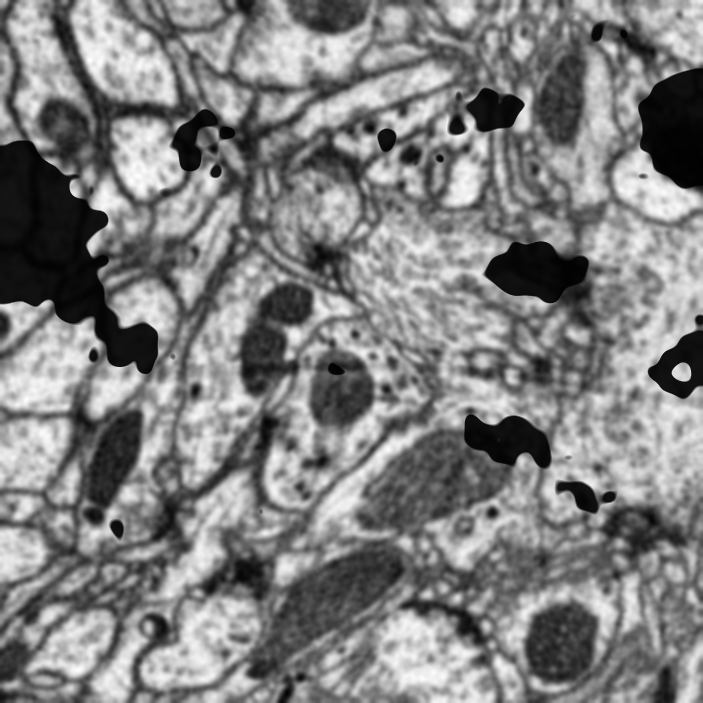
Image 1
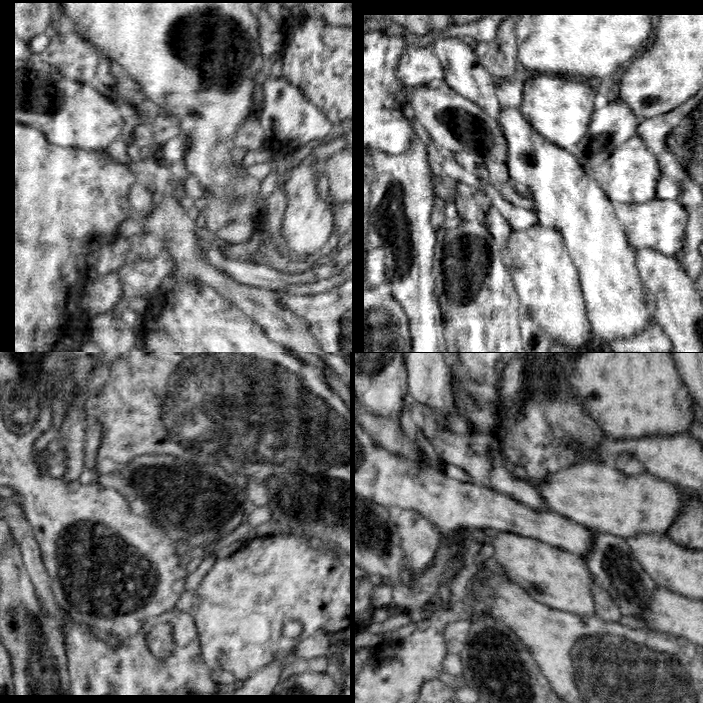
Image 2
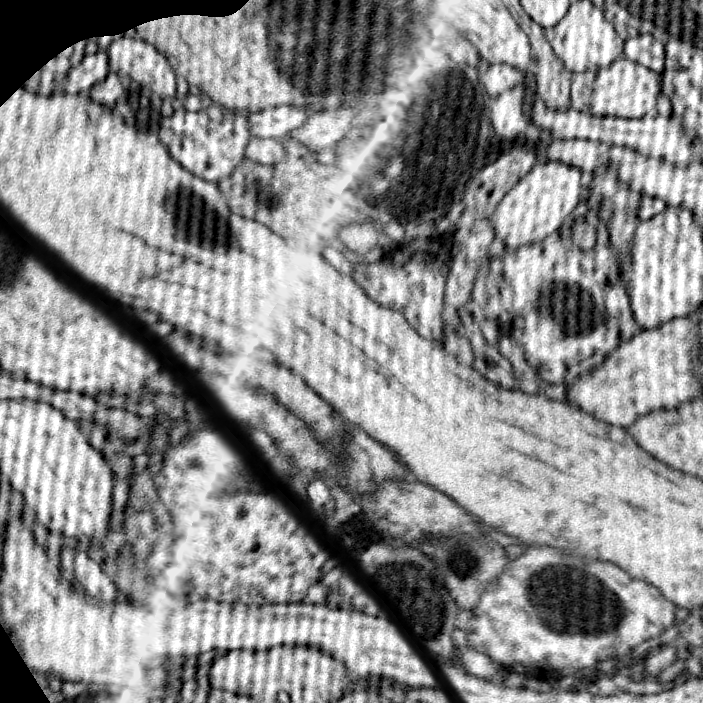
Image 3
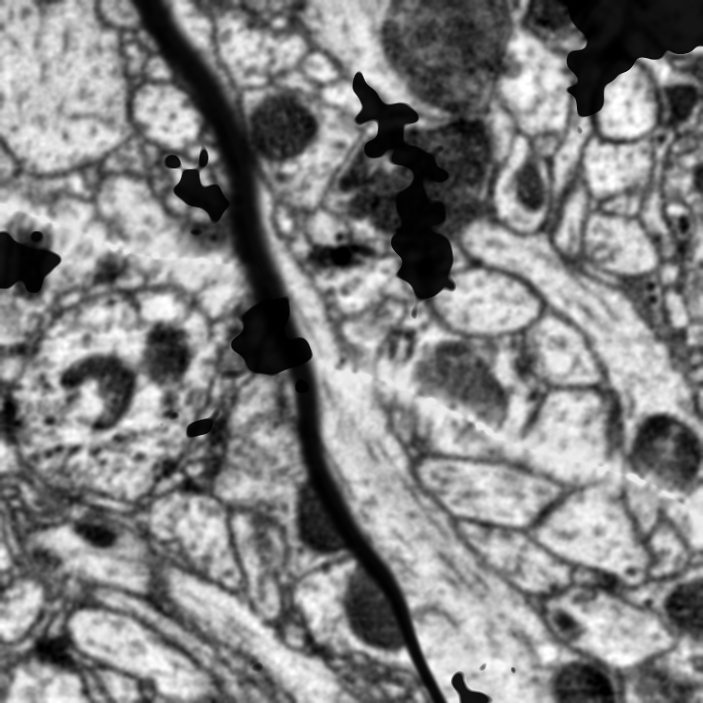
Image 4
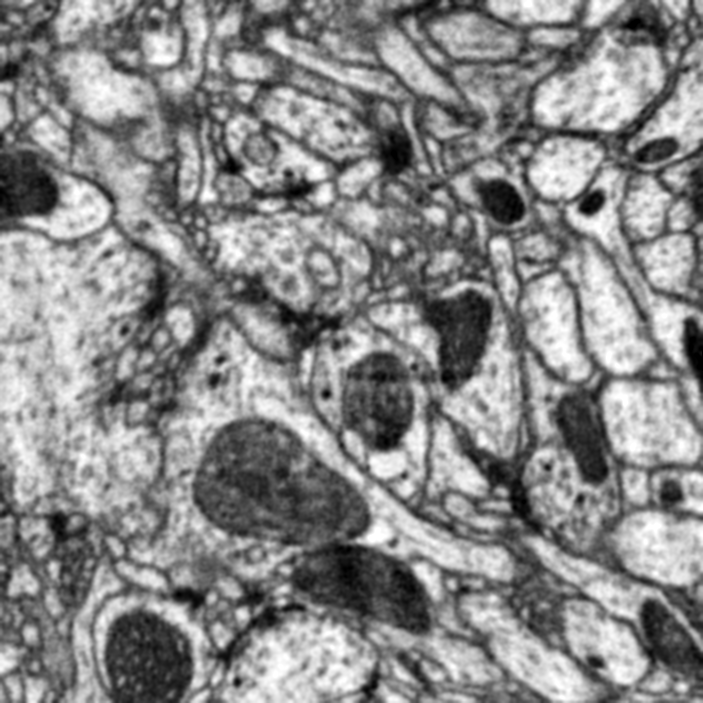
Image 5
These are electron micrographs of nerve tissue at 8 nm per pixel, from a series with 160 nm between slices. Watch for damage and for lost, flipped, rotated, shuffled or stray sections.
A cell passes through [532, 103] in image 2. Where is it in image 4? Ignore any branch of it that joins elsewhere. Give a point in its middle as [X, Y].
[627, 108]

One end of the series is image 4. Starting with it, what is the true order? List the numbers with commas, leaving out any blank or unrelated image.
4, 3, 2, 5, 1

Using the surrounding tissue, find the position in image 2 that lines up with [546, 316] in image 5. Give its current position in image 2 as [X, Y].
[550, 271]

